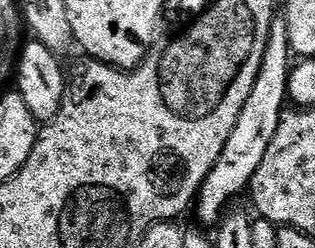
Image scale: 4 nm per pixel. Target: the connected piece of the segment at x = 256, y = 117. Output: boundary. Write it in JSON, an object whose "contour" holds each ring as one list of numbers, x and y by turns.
{"contour":[[283,19,272,22,270,39,266,43,266,55,262,55,262,67,258,71,258,79,254,83,254,91,250,91,250,99,246,99,246,107,242,107,242,115,238,115,238,123,234,123,234,131,230,131,230,139,226,139,226,147,222,147,222,155,218,163,206,175,200,192,194,202,194,213,201,226,219,226,225,216,228,204,247,190,252,184,252,176,262,163,262,155,266,155,266,147,270,147,270,139,274,139,274,131,278,131,280,116,286,111,288,101,288,74,293,64,294,54,290,47,290,39]]}

